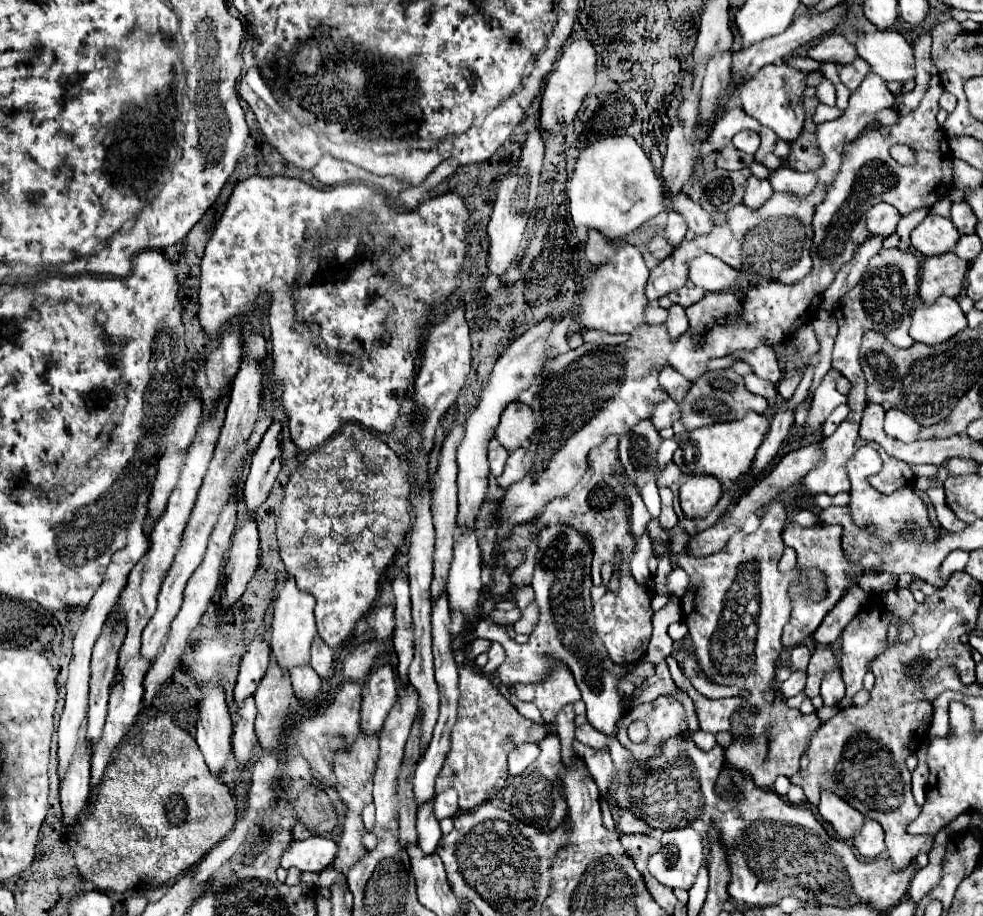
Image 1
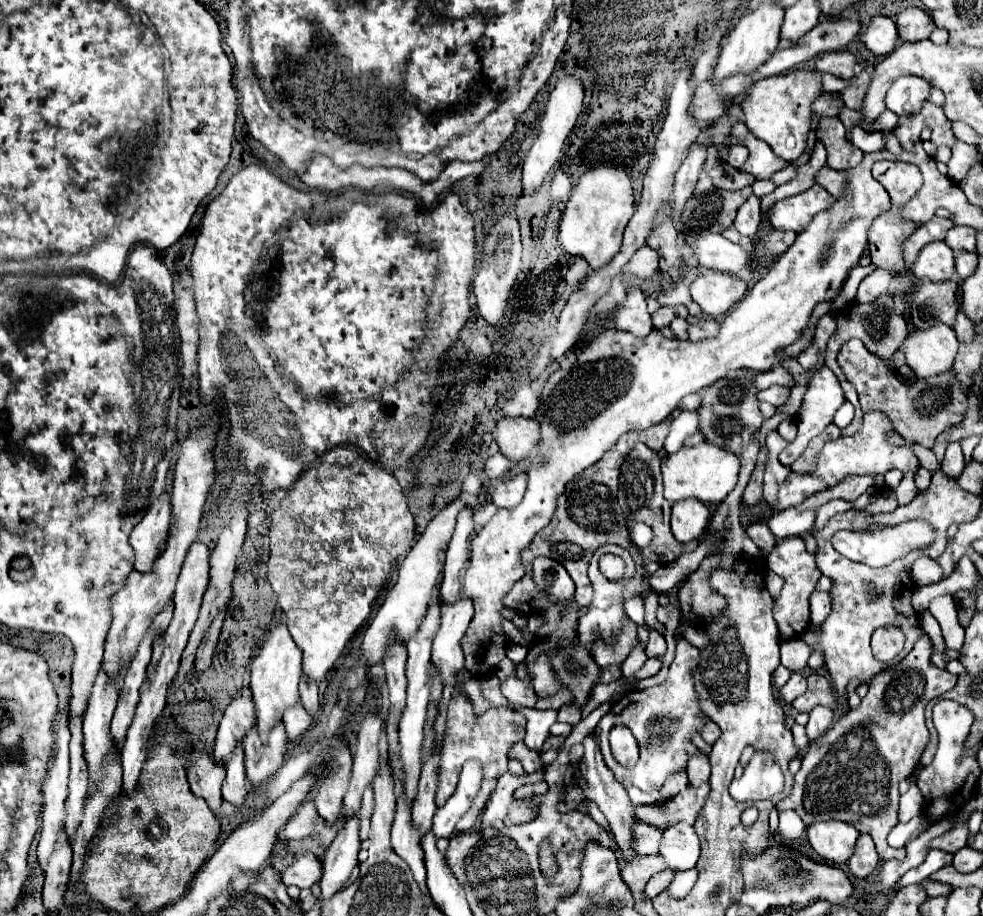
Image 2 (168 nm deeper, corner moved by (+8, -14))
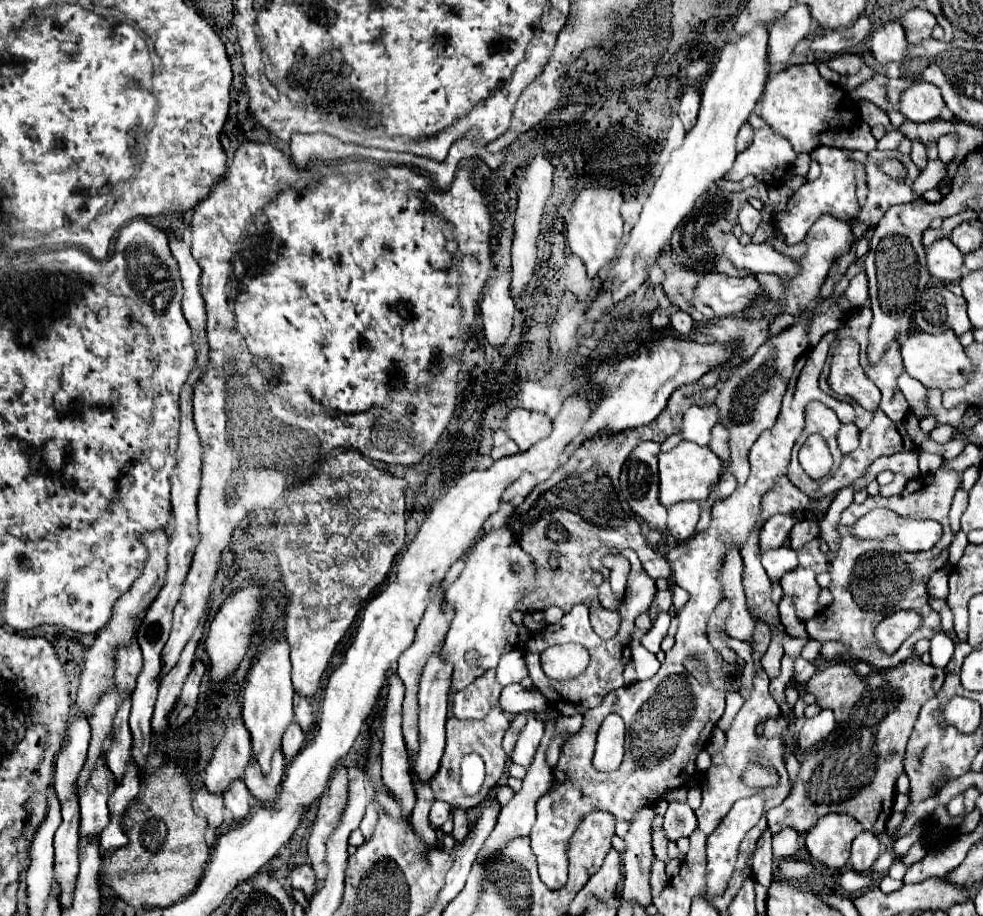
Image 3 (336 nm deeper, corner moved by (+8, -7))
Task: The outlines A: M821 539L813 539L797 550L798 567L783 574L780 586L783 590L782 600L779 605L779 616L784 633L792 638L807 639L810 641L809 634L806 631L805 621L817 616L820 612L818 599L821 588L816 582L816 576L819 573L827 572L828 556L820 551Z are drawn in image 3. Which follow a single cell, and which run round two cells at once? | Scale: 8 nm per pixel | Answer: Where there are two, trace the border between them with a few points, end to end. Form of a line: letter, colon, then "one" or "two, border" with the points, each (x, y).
A: two, border (783, 593), (786, 592), (791, 597), (795, 614), (804, 622)

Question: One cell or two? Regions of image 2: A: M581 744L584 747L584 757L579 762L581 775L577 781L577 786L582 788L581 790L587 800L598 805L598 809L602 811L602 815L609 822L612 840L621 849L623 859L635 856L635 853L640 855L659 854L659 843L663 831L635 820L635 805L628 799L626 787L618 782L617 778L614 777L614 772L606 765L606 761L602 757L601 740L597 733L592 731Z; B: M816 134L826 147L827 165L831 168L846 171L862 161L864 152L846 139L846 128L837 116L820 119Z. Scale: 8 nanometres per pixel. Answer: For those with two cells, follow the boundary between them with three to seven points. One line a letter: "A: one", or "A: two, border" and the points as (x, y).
A: two, border (637, 823), (630, 828), (632, 833), (630, 847), (634, 853)
B: one

